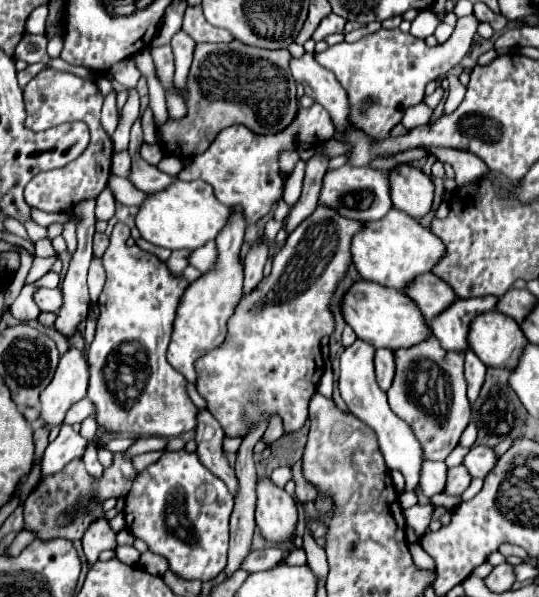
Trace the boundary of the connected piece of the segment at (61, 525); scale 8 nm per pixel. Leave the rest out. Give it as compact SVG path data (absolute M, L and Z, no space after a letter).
M113 454L113 464L109 468L103 468L101 478L89 476L83 458L75 458L61 472L45 476L29 494L29 498L25 500L25 530L35 532L39 540L81 540L83 532L87 532L87 528L95 520L105 518L101 504L107 498L125 496L135 476L137 470L133 468L133 462L127 460L123 454Z

